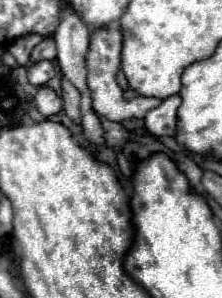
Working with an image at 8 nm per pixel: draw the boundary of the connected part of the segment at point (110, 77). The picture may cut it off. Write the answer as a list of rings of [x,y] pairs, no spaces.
[[[96,28],[90,42],[88,52],[88,88],[92,92],[94,110],[108,120],[124,122],[130,118],[142,118],[150,108],[156,108],[160,104],[158,98],[146,98],[146,106],[140,106],[140,98],[126,100],[122,94],[122,88],[116,82],[116,74],[120,70],[120,50],[122,50],[122,32],[118,28]]]

